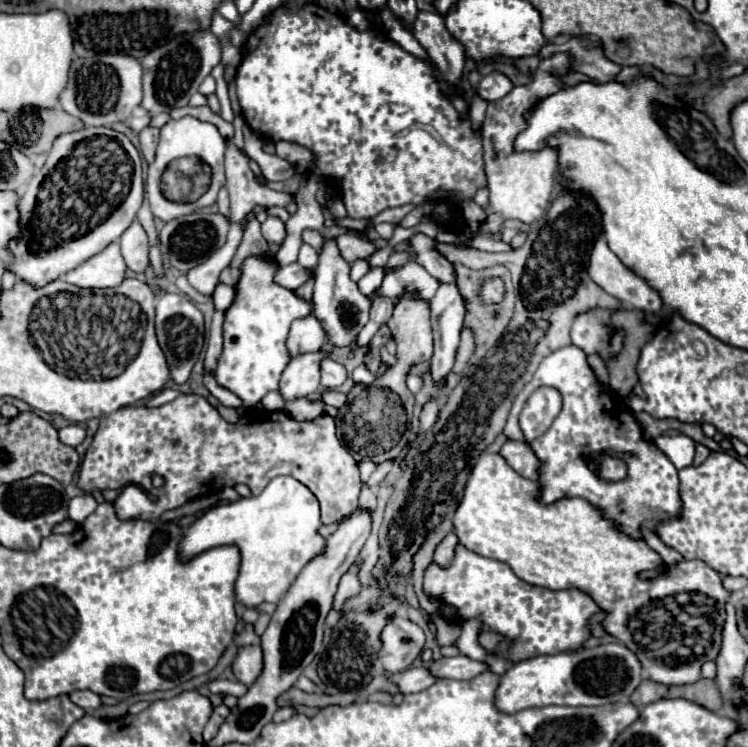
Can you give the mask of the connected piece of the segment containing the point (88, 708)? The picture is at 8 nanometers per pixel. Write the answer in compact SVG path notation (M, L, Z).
M74 691L68 695L72 703L76 703L78 707L82 707L86 713L92 713L94 709L98 709L102 703L100 703L100 697L92 691Z

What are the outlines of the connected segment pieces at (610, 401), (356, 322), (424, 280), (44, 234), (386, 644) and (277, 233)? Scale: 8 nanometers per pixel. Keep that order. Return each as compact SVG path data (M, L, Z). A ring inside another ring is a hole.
M562 347L550 353L540 363L534 379L514 399L512 411L504 427L504 435L508 439L524 441L522 429L518 425L518 413L530 393L542 385L554 387L562 393L562 411L558 415L558 421L538 439L530 443L526 441L526 445L540 461L538 501L542 505L552 505L568 497L582 497L598 509L604 509L604 517L608 517L608 521L612 521L632 539L644 539L642 527L646 527L650 533L656 533L656 525L660 525L660 521L680 517L678 469L656 447L654 441L648 441L644 437L640 423L622 401L622 397L600 385L592 367L586 361L586 353L580 347ZM604 449L608 449L608 453L628 453L628 477L624 481L604 481L596 473L596 467L590 467L590 463L596 459L596 453L604 453Z
M324 239L320 261L314 269L312 303L314 303L314 315L322 323L322 329L334 347L352 347L358 333L368 323L368 309L372 307L368 305L370 295L360 293L358 285L350 279L348 273L350 273L350 263L344 261L344 257L340 255L336 239Z
M412 261L400 271L388 273L378 289L390 299L398 299L402 293L416 293L422 299L432 299L438 287L440 281L436 281L422 265Z
M90 127L64 135L46 165L18 191L20 237L8 243L12 263L6 269L34 289L62 279L128 229L142 205L142 193L140 153L124 133ZM66 159L72 159L70 167L62 165Z
M392 615L392 621L384 625L380 633L380 641L380 661L384 665L384 671L400 673L408 669L410 663L420 655L426 637L424 631L410 619Z
M268 215L268 219L262 223L262 235L266 241L274 241L274 243L282 243L286 237L286 229L284 229L284 221L280 217Z

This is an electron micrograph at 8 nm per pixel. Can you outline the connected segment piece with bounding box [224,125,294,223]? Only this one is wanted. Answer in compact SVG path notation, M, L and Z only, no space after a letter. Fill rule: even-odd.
M236 125L234 137L226 141L226 187L230 191L230 209L232 209L232 221L240 221L246 213L250 213L256 205L278 205L286 207L294 197L290 193L272 191L256 181L256 175L250 169L250 157L244 151L244 137L242 137L242 125Z

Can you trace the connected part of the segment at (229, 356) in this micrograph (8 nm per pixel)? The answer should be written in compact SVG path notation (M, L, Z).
M248 257L240 267L242 275L236 283L236 297L224 319L224 351L218 361L216 381L236 393L244 401L244 407L256 405L268 392L279 389L282 371L290 361L286 349L290 323L312 313L310 301L276 285L274 275L278 269L280 265L272 257Z

